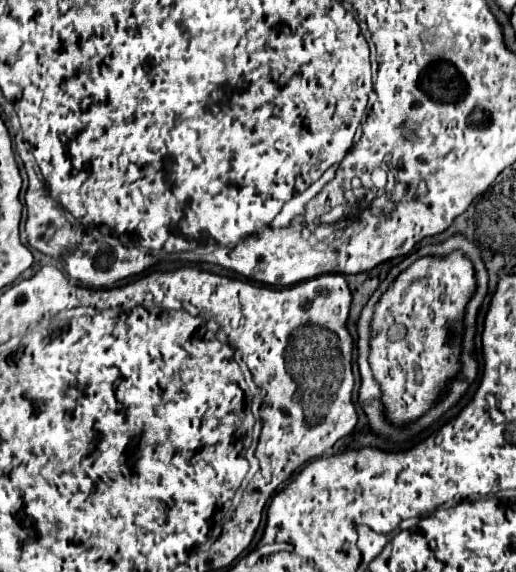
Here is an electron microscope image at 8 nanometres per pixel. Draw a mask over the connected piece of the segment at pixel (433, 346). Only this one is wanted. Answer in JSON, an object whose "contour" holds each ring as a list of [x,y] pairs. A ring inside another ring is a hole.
{"contour":[[[454,251],[444,259],[418,259],[382,295],[372,319],[370,365],[382,389],[386,417],[392,423],[406,425],[424,415],[438,399],[446,381],[458,375],[462,315],[474,287],[472,263],[460,251]],[[392,325],[402,325],[406,335],[392,341]]]}

